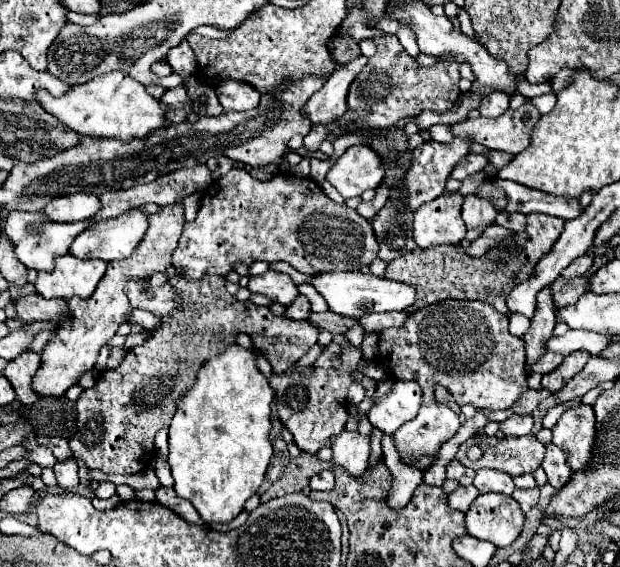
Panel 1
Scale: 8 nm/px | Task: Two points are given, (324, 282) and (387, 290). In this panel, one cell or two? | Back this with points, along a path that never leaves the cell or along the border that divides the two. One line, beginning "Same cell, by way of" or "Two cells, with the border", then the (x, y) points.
Same cell, by way of (336, 286), (372, 294)

